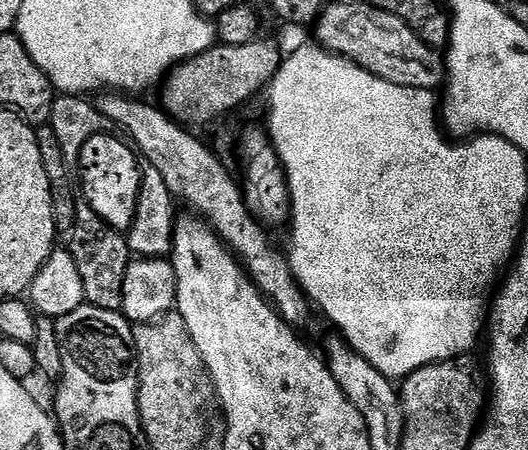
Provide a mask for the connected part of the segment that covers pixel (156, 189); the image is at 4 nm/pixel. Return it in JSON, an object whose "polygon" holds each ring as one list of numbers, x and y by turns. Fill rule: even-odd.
{"polygon":[[139,159,141,179,137,208,132,224,126,236,121,231,110,227,98,216,96,210,82,206,78,209,78,219,74,221,72,239,68,250,74,255,76,270,80,270,80,282,84,282,86,303,93,304,95,308,119,311,122,306,122,287,124,274,132,259,132,254,140,258,164,258,173,251,174,228,178,221,176,214,176,201,168,184,160,175,160,170,148,162],[124,237,128,237,128,245]]}

